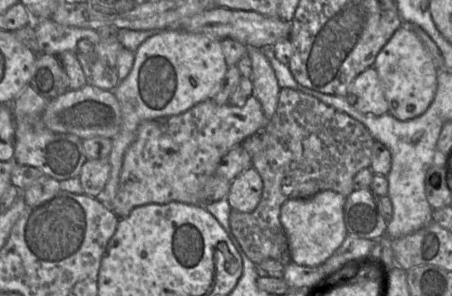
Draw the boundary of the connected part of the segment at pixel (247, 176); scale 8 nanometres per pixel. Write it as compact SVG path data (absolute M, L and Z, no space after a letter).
M250 166L230 181L226 196L231 209L242 213L255 210L261 199L263 182L258 172Z

